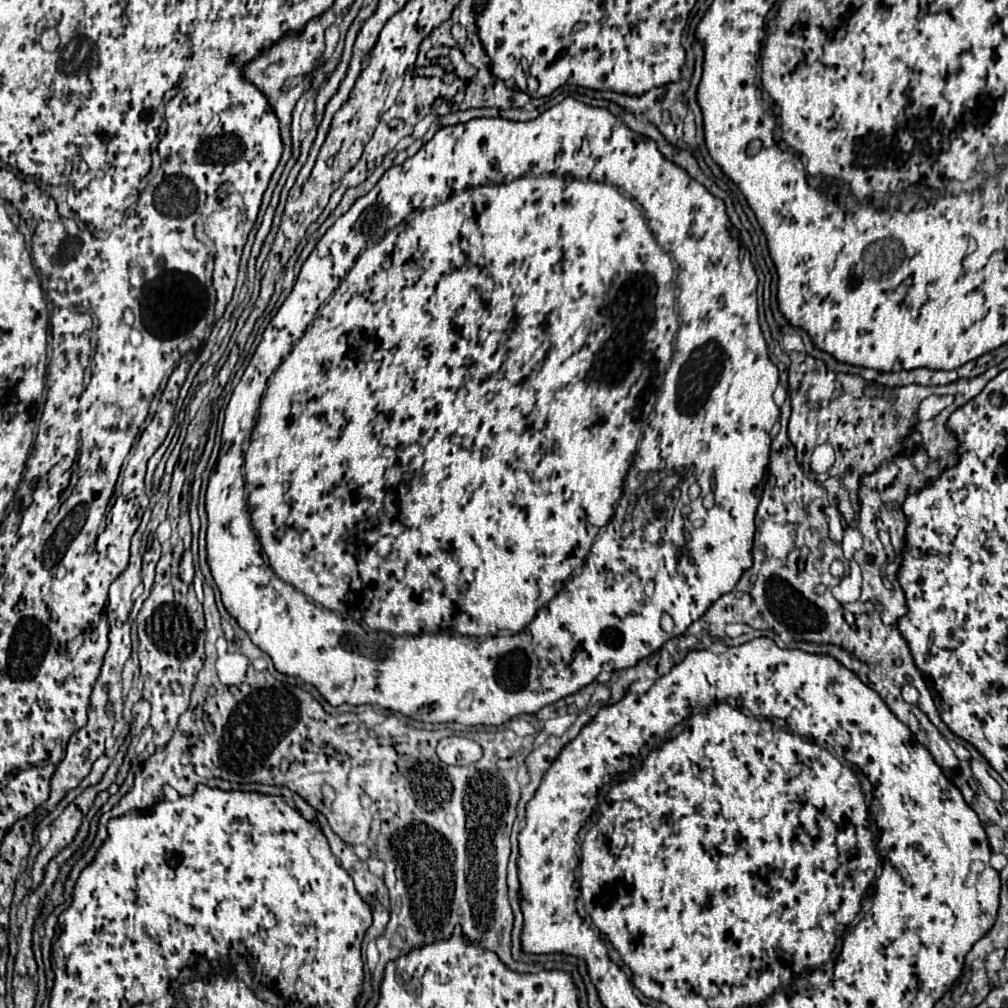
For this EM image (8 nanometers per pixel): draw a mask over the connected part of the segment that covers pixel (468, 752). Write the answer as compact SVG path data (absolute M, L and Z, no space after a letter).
M450 736L450 738L442 738L438 742L438 758L444 764L472 764L482 756L482 748L470 740L470 738L462 738L462 736Z

